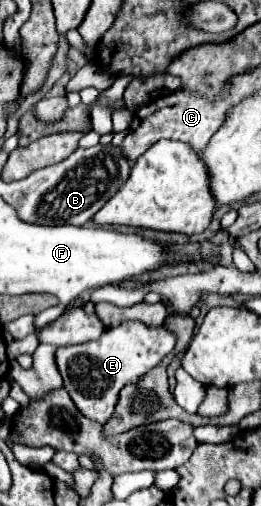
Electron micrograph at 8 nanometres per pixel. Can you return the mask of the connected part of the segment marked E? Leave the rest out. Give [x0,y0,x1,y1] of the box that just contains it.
[54,320,176,424]

